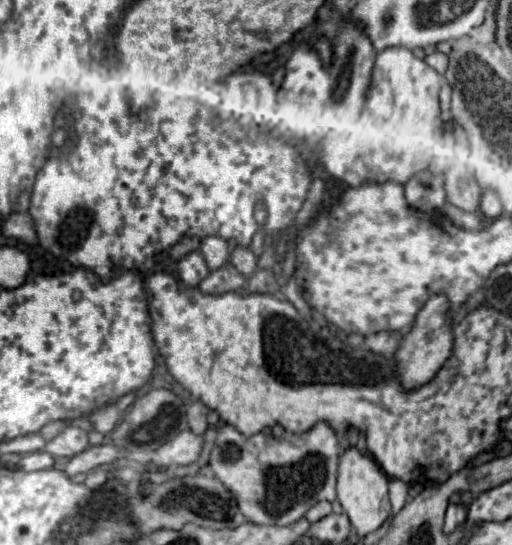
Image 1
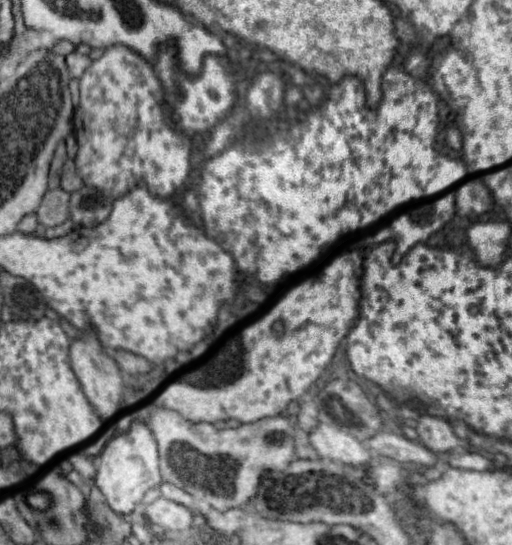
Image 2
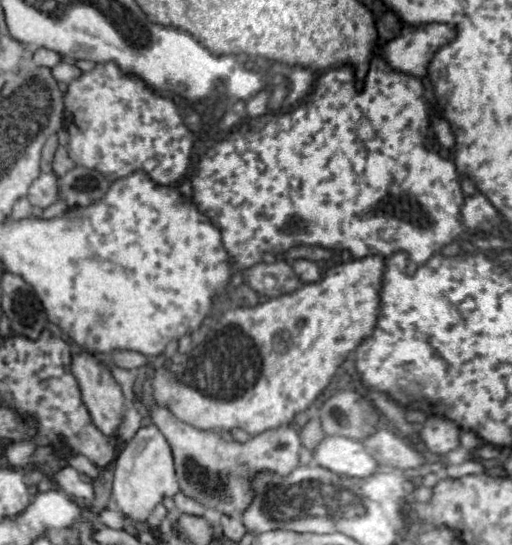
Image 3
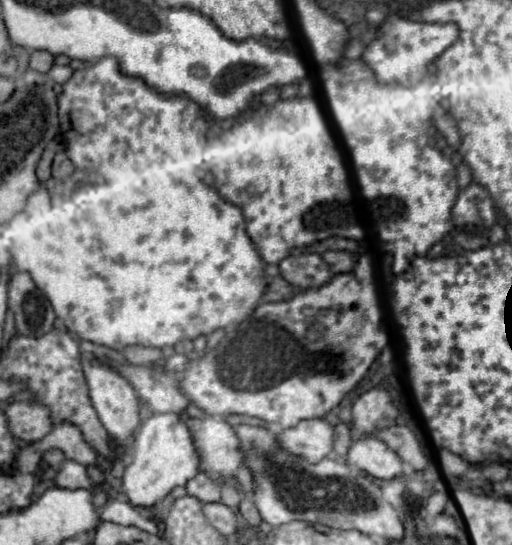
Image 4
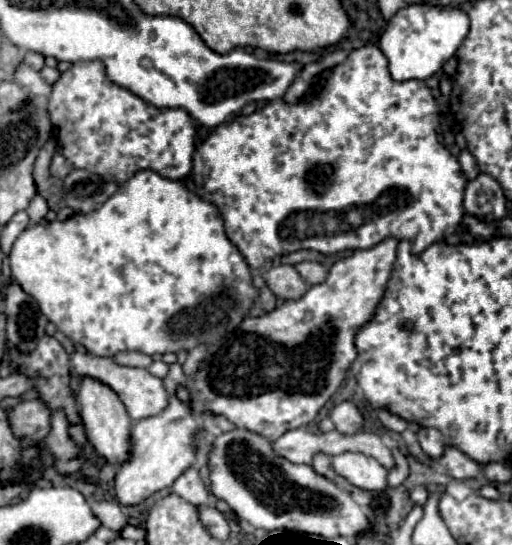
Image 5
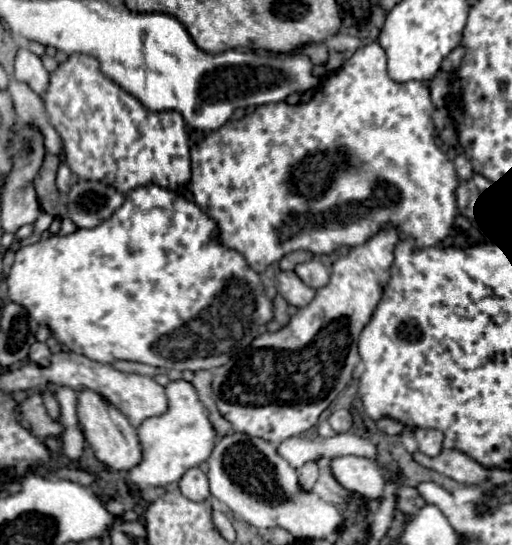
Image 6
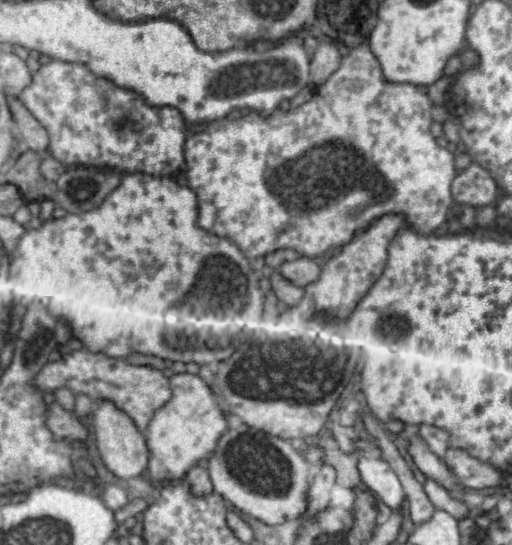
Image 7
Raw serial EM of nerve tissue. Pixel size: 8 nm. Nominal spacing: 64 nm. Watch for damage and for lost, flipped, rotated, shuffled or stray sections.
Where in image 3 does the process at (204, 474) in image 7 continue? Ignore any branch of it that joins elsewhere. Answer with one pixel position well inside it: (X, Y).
(184, 505)

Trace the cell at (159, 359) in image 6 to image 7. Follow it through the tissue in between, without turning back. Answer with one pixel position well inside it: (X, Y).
(137, 275)

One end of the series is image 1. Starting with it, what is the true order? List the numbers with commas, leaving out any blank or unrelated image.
1, 2, 3, 4, 5, 6, 7

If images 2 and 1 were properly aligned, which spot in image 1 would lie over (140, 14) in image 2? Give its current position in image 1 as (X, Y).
(380, 17)

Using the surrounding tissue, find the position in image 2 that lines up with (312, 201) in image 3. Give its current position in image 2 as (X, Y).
(331, 228)

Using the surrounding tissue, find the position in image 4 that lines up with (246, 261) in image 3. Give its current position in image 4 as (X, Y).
(272, 254)

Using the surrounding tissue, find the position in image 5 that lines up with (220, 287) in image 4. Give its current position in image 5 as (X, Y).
(201, 294)

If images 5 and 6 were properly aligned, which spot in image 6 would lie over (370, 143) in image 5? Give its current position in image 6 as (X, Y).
(366, 140)

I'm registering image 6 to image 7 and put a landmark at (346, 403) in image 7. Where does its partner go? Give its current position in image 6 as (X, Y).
(338, 405)

